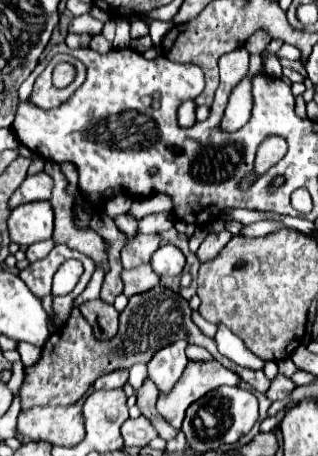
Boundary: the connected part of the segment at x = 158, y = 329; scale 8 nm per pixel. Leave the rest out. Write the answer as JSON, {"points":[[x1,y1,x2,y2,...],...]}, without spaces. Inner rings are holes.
{"points":[[154,286,142,294,136,294,128,300,126,308,120,314,120,330,114,336,112,342,98,342,90,330,90,324,82,318,80,310,74,308,70,318,60,326,42,346,40,360,26,368,26,378,20,390,22,410,32,406,68,406,76,404,88,388,94,384,96,378,100,378,106,372,118,370,118,368,130,368,136,362,148,364,150,358,164,346,186,340,188,344,196,344,206,348,214,360,218,360,222,366,236,372,246,384,250,384,258,392,266,392,270,386,270,380,266,380,262,370,250,370,234,364,226,356,222,356,216,348,216,342,200,332,200,328,192,322,192,310,188,300,184,300,180,294,176,294,170,288]]}

